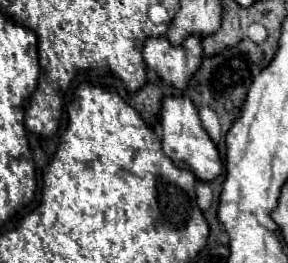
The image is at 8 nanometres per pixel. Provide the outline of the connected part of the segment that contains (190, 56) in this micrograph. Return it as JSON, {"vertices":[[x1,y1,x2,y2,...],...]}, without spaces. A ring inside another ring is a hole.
{"vertices":[[188,35,180,45,172,45,166,37,148,37,144,41,144,61,160,79,178,89,186,89,202,61,200,37]]}

